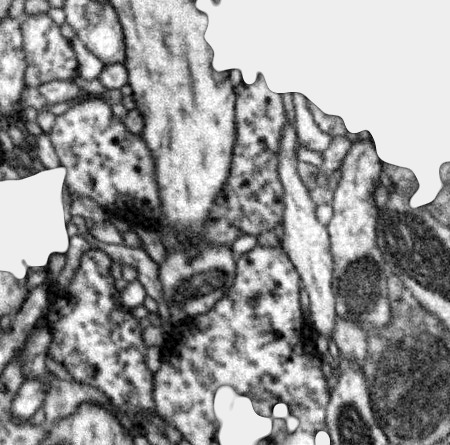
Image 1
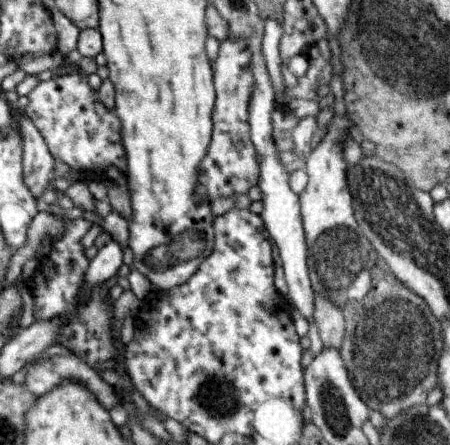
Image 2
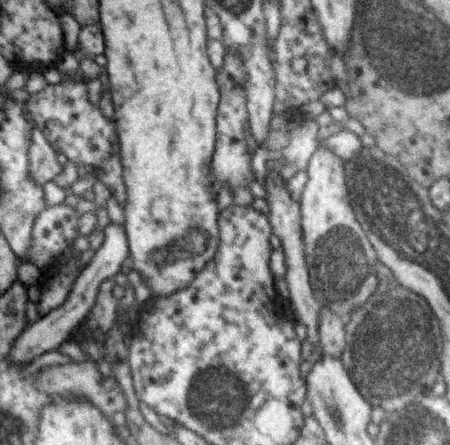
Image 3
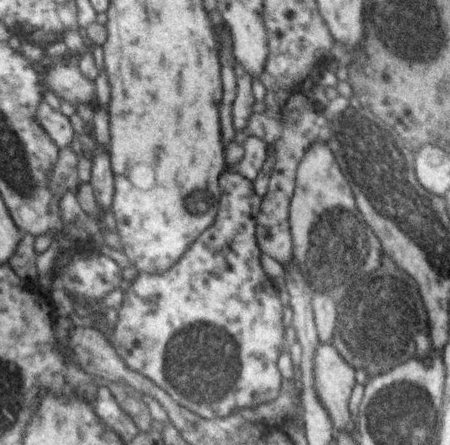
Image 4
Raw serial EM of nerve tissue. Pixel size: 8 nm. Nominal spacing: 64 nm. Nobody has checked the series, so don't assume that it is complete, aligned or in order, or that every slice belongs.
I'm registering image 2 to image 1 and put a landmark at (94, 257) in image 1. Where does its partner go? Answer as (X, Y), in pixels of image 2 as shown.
(71, 225)

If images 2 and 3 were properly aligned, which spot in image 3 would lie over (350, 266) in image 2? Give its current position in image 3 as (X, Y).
(352, 266)

